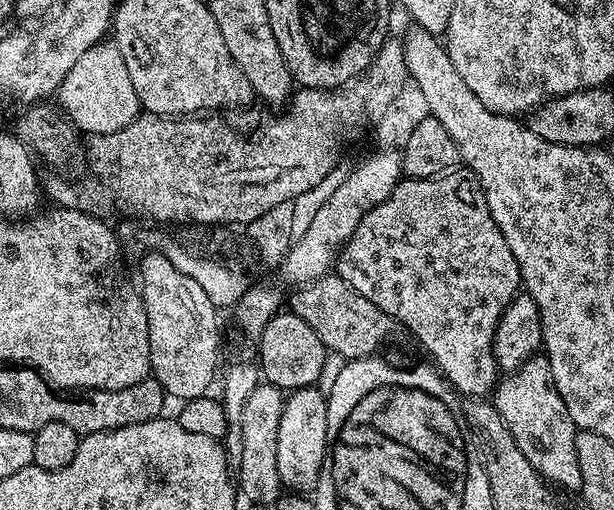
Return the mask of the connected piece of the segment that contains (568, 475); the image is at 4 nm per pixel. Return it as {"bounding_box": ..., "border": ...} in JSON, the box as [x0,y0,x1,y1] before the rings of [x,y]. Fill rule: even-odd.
{"bounding_box":[494,356,582,491],"border":[[[537,356],[526,360],[526,364],[522,364],[518,370],[501,377],[494,391],[494,401],[498,412],[506,420],[518,448],[522,448],[522,456],[530,460],[530,464],[540,473],[540,477],[552,484],[557,482],[564,490],[579,491],[582,484],[582,468],[578,468],[576,451],[578,431],[570,420],[570,412],[566,412],[566,404],[562,396],[558,396],[558,388],[554,384],[554,372],[550,372],[547,357]]]}

